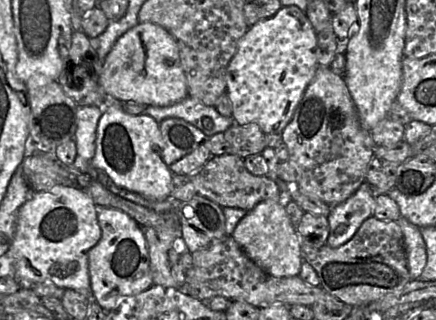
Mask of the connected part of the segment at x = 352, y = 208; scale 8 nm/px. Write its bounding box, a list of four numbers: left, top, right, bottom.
[327,182,376,248]

